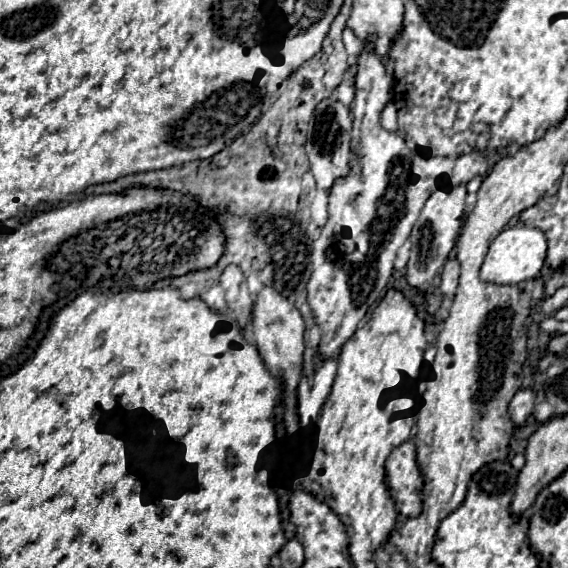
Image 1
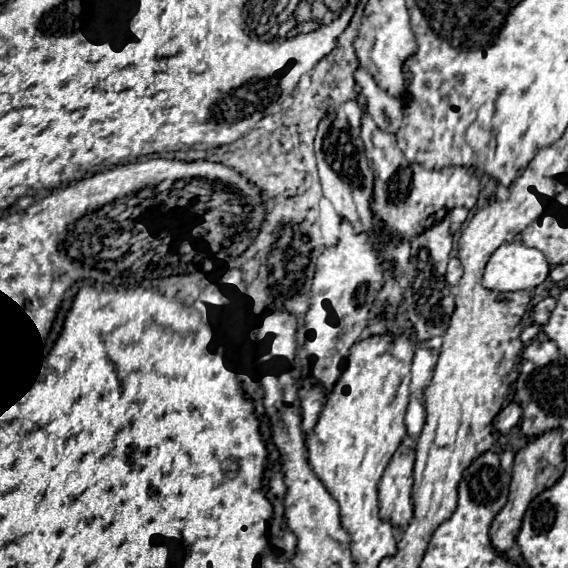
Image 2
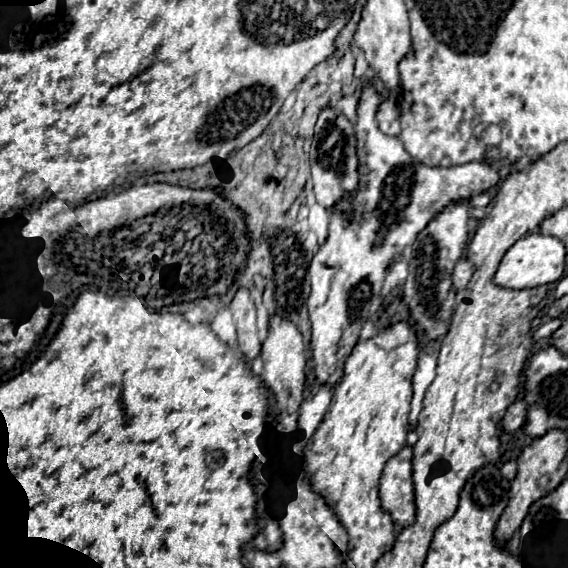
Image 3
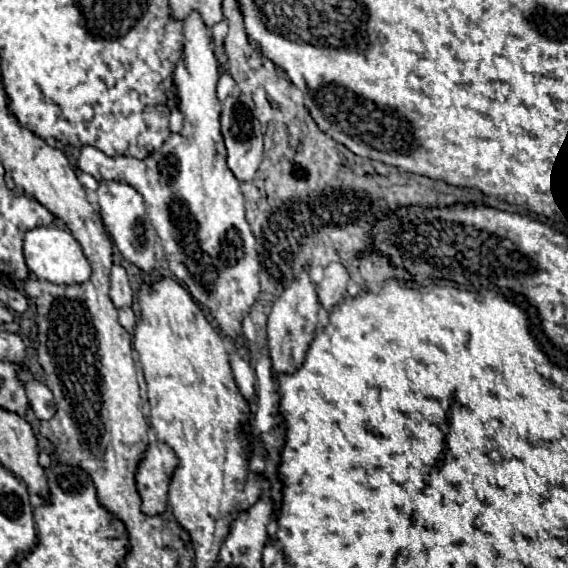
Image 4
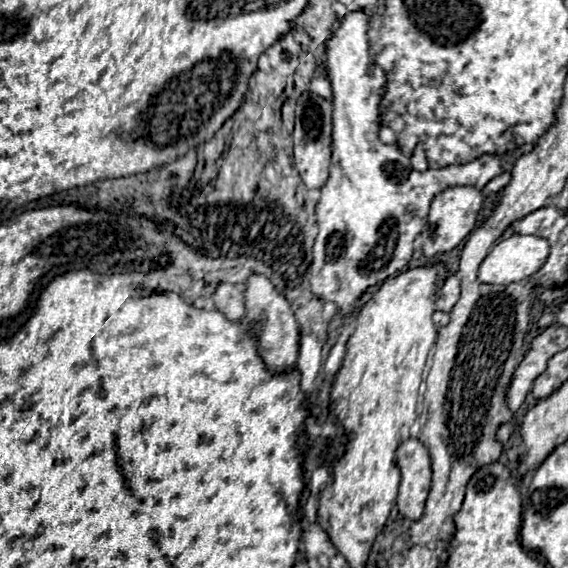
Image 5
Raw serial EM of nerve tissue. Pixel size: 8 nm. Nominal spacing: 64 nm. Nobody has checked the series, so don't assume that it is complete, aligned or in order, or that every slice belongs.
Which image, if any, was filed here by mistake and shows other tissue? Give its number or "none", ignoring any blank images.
none

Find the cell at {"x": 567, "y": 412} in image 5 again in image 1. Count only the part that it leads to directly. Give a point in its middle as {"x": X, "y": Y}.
{"x": 552, "y": 449}

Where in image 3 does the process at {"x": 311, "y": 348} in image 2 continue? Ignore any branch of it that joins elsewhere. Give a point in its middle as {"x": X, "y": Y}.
{"x": 344, "y": 277}

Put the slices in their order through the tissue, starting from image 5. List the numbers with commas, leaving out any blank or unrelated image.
5, 4, 1, 3, 2

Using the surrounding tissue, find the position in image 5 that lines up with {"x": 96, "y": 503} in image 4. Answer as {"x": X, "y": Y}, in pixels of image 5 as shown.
{"x": 460, "y": 505}

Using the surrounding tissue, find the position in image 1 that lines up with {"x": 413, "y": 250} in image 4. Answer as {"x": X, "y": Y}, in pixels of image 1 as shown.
{"x": 154, "y": 250}

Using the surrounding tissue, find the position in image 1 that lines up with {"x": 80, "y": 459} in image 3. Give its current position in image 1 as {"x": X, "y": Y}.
{"x": 80, "y": 463}

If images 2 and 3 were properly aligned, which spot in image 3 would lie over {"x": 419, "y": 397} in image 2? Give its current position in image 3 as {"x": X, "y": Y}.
{"x": 416, "y": 406}

